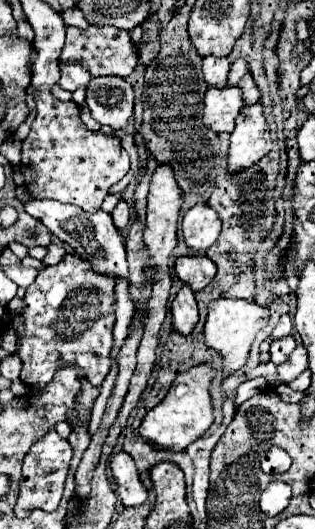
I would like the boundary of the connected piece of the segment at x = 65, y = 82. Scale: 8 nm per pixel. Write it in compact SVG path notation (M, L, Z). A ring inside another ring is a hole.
M62 64L60 70L62 70L62 78L58 80L58 86L60 86L62 90L74 92L78 86L90 82L88 70L82 68L82 66L78 66L78 64Z

